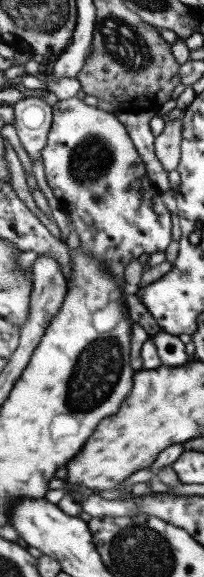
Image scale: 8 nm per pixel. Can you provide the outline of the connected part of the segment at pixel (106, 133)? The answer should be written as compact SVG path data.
M79 93L59 100L52 110L51 129L41 152L46 183L78 233L80 248L98 258L122 284L130 319L142 325L147 335L156 335L160 326L125 284L124 269L140 255L165 252L174 243L172 215L160 198L162 191L148 177L128 131L115 114L86 105Z

